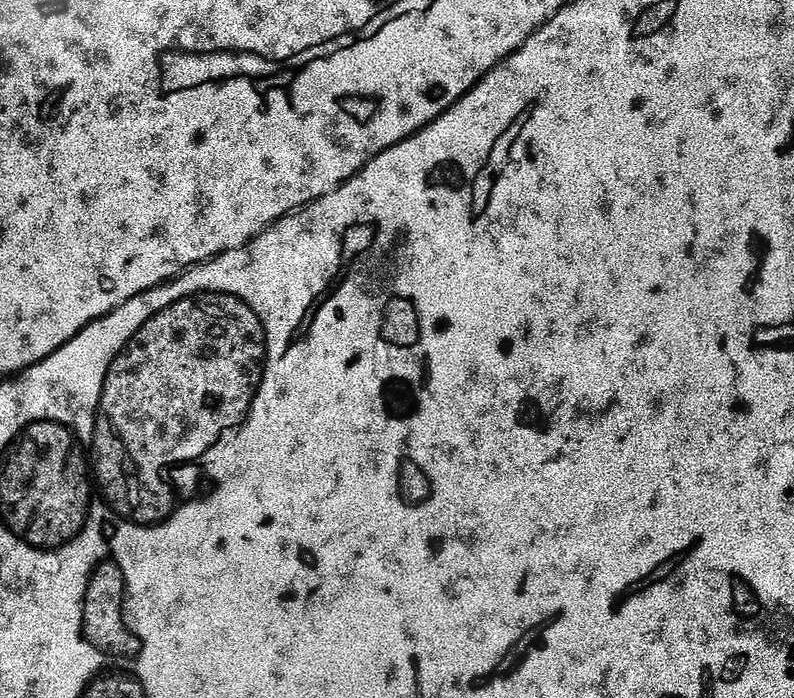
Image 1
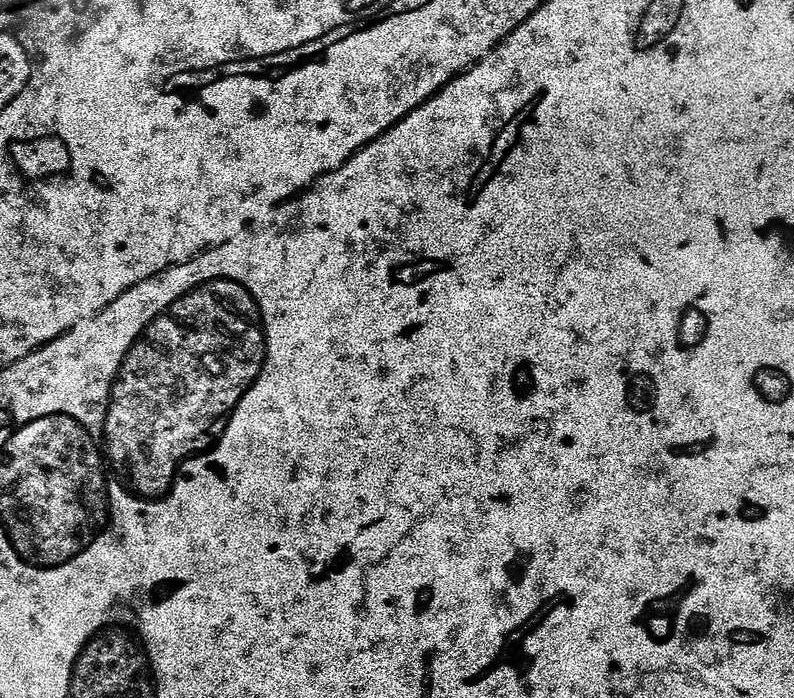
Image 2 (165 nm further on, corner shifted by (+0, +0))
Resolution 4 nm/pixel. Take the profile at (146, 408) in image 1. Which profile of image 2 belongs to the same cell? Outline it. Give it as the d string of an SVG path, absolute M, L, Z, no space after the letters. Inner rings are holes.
M213 280L209 283L193 288L188 295L174 302L164 315L158 317L137 340L136 345L128 352L124 365L120 368L120 375L112 386L112 399L108 401L108 417L104 423L104 442L106 455L113 472L120 477L122 490L126 490L138 503L144 506L167 506L168 500L176 496L176 487L184 476L184 468L196 460L202 460L207 455L221 453L220 440L233 429L233 423L240 419L245 400L260 385L260 375L264 369L264 358L268 352L268 341L264 339L264 319L256 299L245 288L233 280Z

